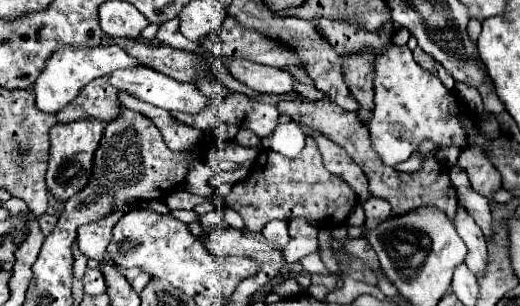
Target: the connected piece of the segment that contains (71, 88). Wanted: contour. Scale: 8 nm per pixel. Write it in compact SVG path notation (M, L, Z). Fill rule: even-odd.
M112 44L62 46L62 50L56 50L54 54L50 54L50 58L46 60L46 66L42 68L42 74L38 76L38 80L34 84L36 106L38 106L38 110L42 110L46 114L54 114L68 102L72 102L76 98L76 94L94 78L108 76L116 68L132 68L138 64L140 62L136 62L132 56L128 56L120 46L112 46Z

